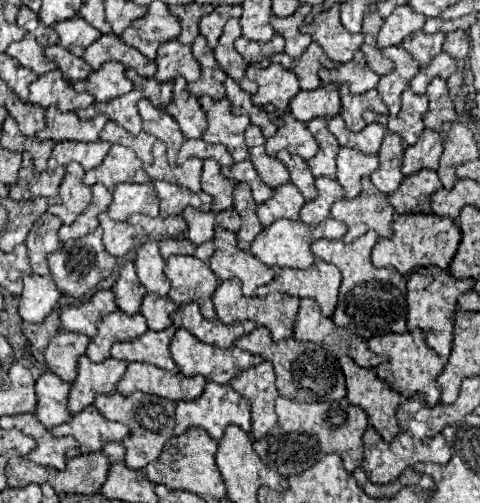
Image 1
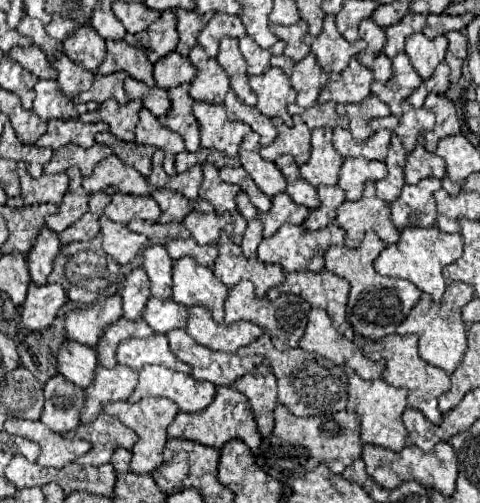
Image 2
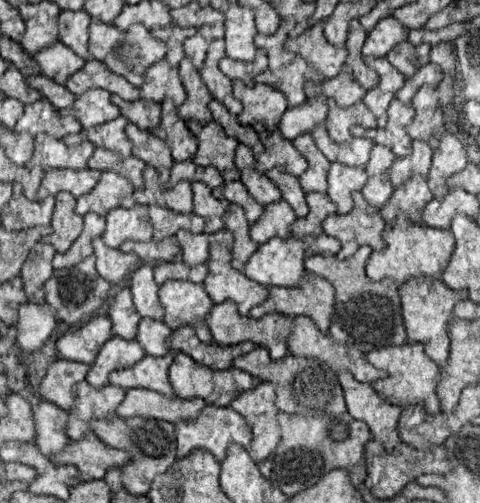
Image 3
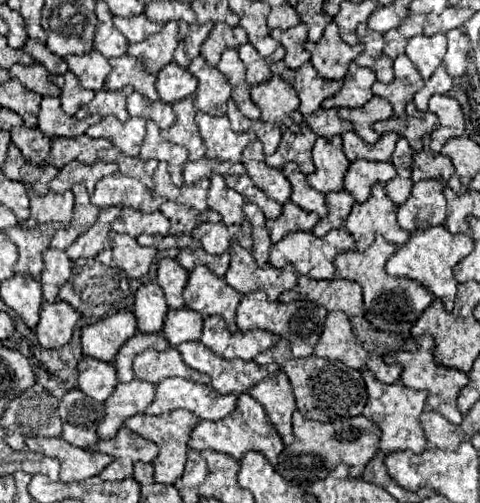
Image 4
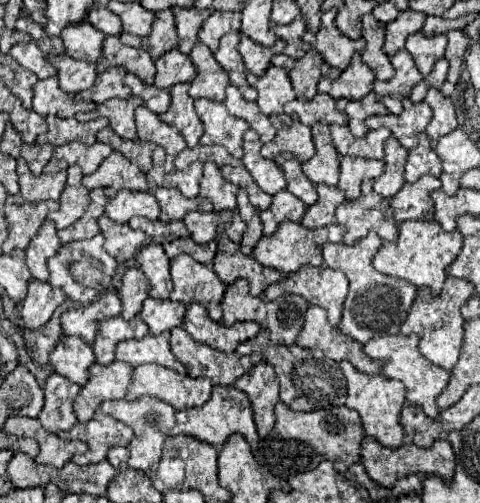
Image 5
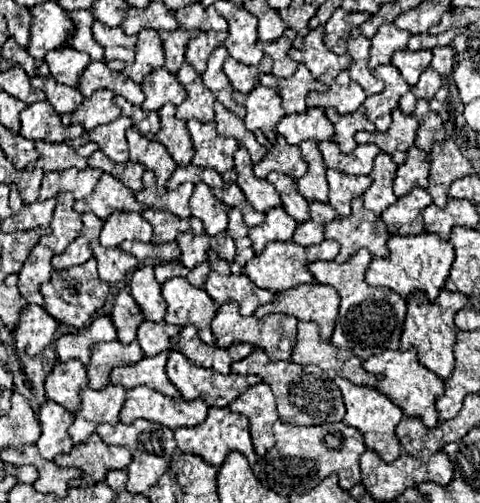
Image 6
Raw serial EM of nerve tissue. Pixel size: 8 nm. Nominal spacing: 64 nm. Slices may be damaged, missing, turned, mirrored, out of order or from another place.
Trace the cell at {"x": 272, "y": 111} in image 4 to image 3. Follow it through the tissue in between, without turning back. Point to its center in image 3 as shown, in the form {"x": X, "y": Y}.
{"x": 263, "y": 102}

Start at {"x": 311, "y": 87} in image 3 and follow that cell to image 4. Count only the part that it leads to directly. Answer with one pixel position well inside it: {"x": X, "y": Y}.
{"x": 356, "y": 92}

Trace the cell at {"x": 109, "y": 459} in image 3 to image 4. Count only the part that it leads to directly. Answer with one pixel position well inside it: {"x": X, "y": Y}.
{"x": 126, "y": 448}

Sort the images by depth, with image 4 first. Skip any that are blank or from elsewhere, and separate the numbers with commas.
4, 2, 5, 6, 1, 3

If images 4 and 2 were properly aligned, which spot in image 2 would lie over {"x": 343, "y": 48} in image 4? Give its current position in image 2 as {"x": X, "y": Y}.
{"x": 343, "y": 46}

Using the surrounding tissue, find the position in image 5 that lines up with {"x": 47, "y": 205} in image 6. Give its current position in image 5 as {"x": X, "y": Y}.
{"x": 56, "y": 177}

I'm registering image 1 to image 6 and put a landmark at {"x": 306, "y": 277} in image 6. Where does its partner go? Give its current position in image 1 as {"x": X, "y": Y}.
{"x": 312, "y": 258}

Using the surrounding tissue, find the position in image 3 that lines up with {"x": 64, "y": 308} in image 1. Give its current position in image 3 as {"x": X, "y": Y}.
{"x": 61, "y": 338}

